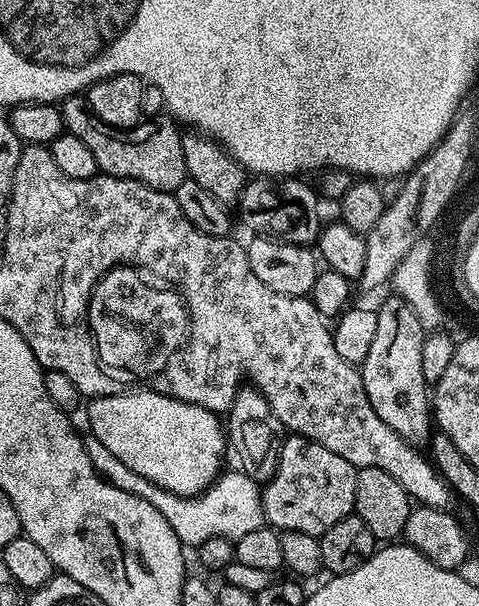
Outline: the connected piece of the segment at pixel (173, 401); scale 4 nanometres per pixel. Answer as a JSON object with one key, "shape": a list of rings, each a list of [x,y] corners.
{"shape":[[[141,387],[93,398],[85,409],[90,420],[89,432],[120,463],[132,467],[136,475],[144,475],[144,479],[161,489],[181,497],[195,497],[223,472],[222,460],[226,453],[228,457],[228,434],[219,414],[210,409]]]}

